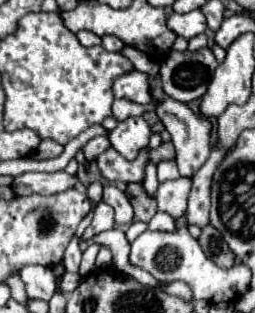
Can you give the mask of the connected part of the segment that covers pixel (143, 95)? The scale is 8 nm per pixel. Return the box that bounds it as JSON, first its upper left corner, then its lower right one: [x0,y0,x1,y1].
[113,70,151,104]

